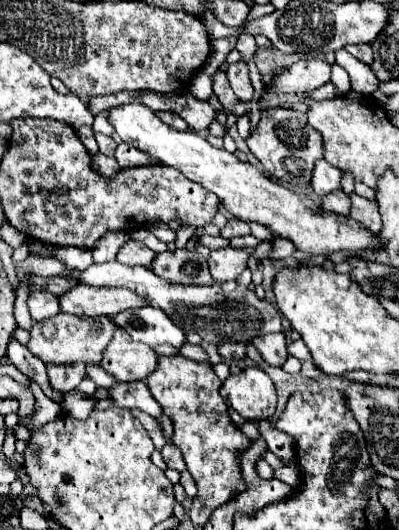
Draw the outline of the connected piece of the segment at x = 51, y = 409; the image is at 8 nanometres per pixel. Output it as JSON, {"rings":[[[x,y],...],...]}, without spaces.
{"rings":[[[33,380],[29,382],[29,388],[31,388],[31,392],[33,392],[33,396],[36,400],[35,414],[33,418],[19,421],[19,424],[26,427],[34,426],[36,428],[41,428],[41,426],[55,420],[55,418],[62,414],[60,404],[49,399]]]}

